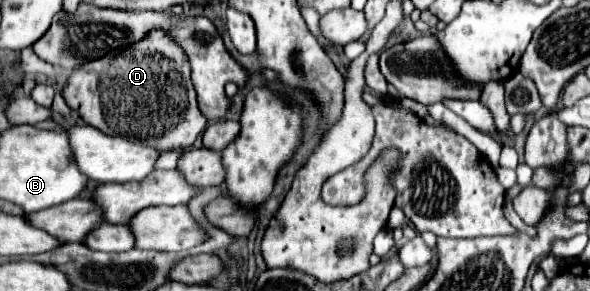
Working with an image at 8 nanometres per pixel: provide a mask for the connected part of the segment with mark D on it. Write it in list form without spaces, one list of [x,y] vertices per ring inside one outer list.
[[[150,30],[142,42],[124,52],[74,68],[64,86],[64,100],[86,124],[104,134],[112,130],[112,134],[150,144],[158,152],[190,148],[206,130],[206,118],[198,110],[190,80],[188,56],[166,30]]]

